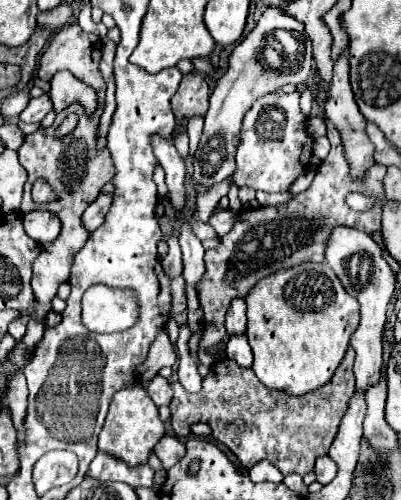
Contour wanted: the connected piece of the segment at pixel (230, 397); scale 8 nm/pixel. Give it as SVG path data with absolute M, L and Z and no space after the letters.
M349 346L329 384L297 398L265 388L253 370L243 370L229 358L221 358L211 366L211 372L203 380L203 388L197 394L185 392L177 378L171 376L171 388L175 392L173 402L169 404L173 430L179 438L185 438L189 436L189 424L207 422L213 438L225 444L245 468L251 468L259 460L269 460L283 474L297 472L305 476L313 470L319 456L327 456L329 446L337 436L339 422L347 412L351 396L355 394L353 360L355 352Z

